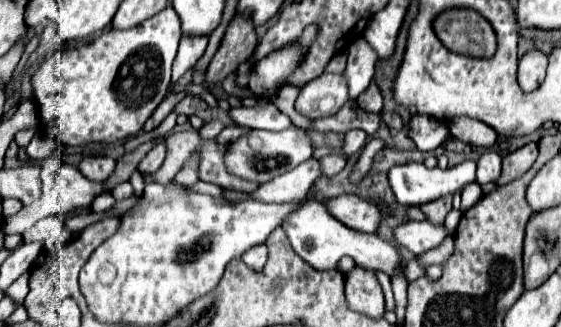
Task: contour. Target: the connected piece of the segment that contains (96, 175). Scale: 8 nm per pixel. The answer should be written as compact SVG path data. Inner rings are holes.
M84 157L78 165L78 169L88 177L90 181L104 181L114 171L116 161L112 157Z

